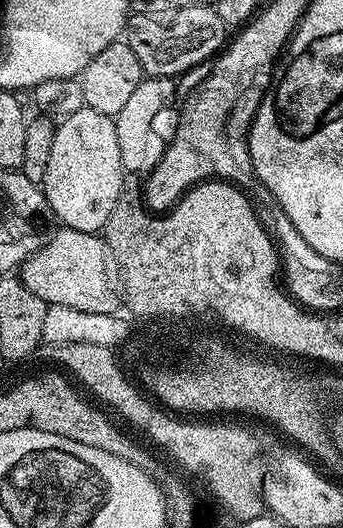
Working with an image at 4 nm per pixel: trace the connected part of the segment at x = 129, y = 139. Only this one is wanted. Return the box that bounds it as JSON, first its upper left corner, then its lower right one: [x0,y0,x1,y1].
[115,75,177,177]

